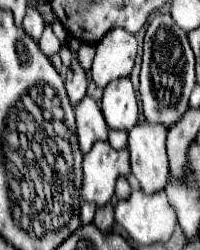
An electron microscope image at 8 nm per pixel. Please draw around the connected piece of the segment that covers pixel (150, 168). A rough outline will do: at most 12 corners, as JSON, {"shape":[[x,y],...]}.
{"shape":[[144,121],[128,135],[142,191],[170,179],[166,127]]}

